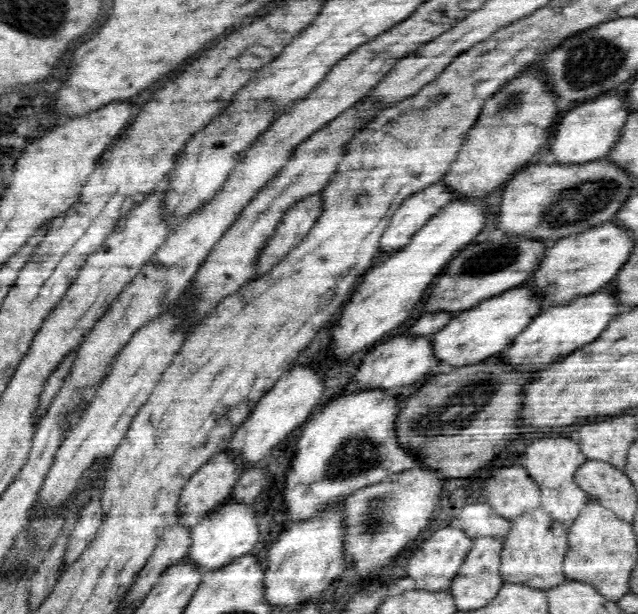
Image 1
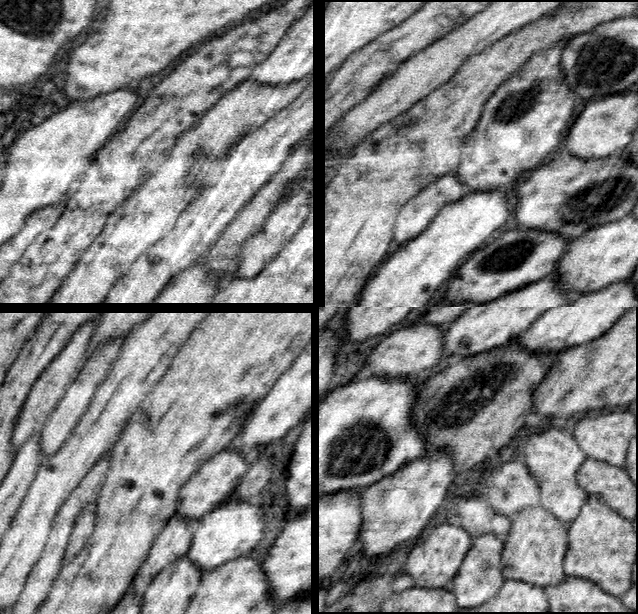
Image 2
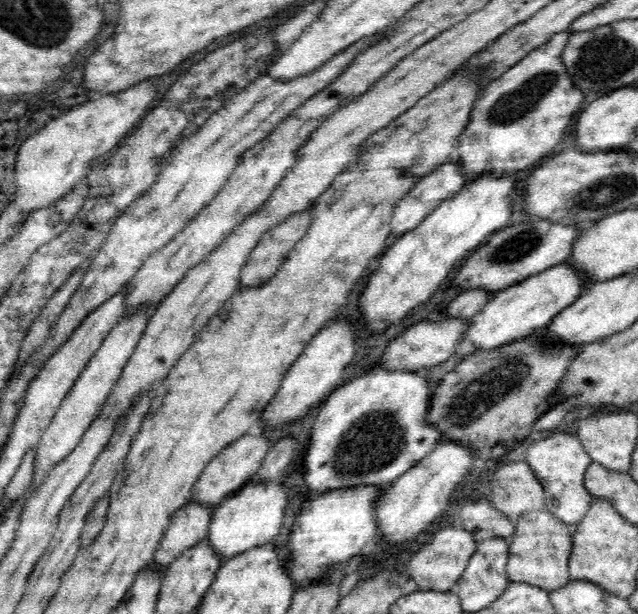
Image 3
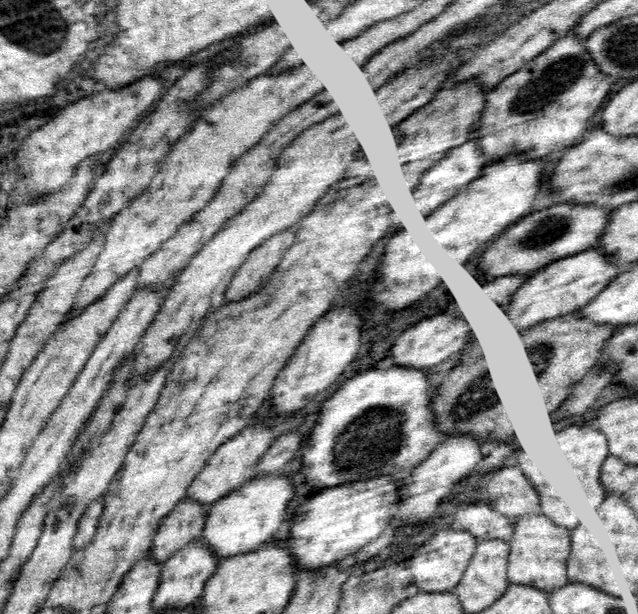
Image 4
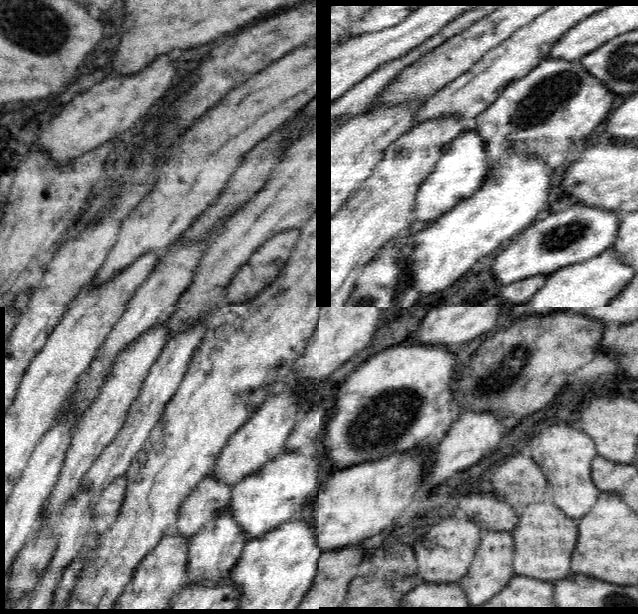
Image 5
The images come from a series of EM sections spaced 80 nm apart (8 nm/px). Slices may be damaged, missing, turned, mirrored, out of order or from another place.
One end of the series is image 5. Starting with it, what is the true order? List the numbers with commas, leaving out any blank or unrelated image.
5, 4, 3, 2, 1

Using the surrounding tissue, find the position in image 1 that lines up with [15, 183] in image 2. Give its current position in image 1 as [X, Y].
[22, 188]

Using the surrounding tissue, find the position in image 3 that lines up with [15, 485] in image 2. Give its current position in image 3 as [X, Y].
[23, 479]

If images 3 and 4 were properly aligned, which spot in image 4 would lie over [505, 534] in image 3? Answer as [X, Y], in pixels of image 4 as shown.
[503, 535]

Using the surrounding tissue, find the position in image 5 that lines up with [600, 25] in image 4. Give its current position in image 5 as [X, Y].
[591, 41]

